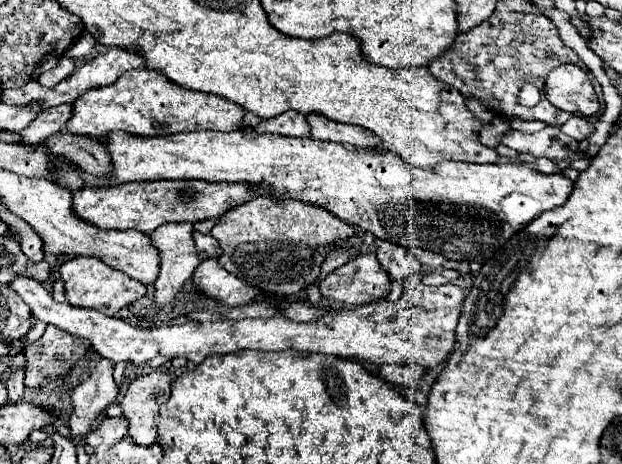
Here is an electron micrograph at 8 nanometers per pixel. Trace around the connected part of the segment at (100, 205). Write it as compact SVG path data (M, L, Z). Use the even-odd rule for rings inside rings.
M159 180L159 182L125 182L119 186L83 188L73 194L73 212L87 224L101 230L139 230L151 234L167 222L199 222L219 218L227 210L251 198L247 186L231 186L227 182L187 182L187 180Z

